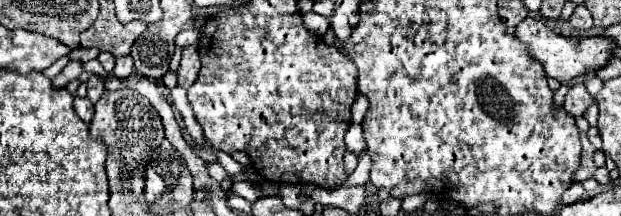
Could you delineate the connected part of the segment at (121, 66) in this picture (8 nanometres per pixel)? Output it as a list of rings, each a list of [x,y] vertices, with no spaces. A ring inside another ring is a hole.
[[[124,55],[124,57],[120,57],[120,59],[116,59],[116,67],[114,67],[114,75],[116,77],[128,77],[128,75],[132,75],[132,57],[130,55]]]

